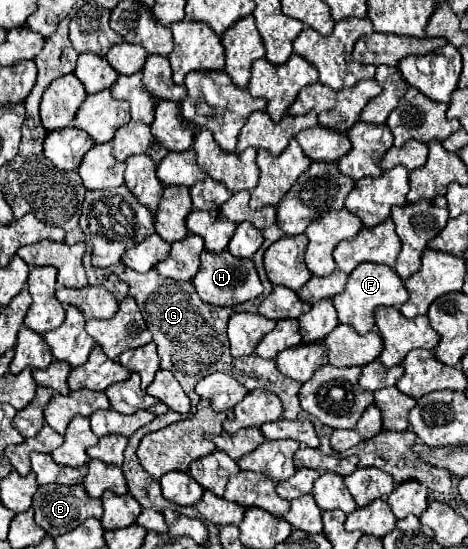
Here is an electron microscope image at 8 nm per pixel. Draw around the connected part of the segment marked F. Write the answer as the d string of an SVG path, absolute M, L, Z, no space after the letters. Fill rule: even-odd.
M361 263L353 269L353 273L347 279L347 285L343 293L333 297L333 305L339 315L339 323L351 325L357 333L367 333L375 325L375 309L381 305L403 305L407 301L409 293L401 281L401 277L387 265L377 263Z

